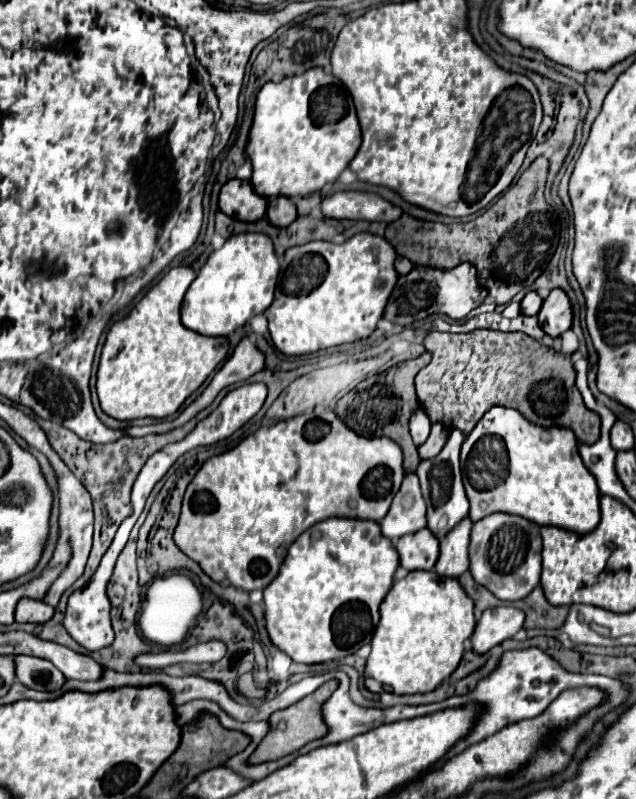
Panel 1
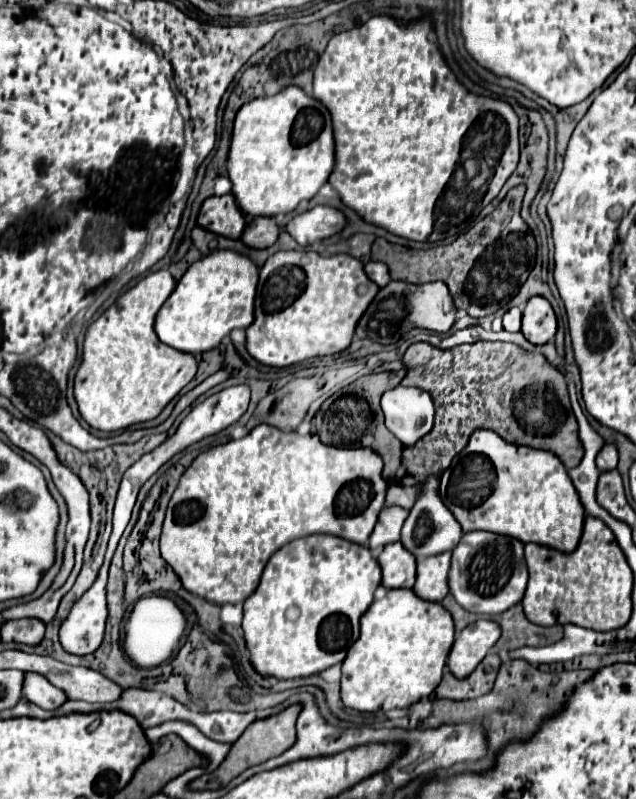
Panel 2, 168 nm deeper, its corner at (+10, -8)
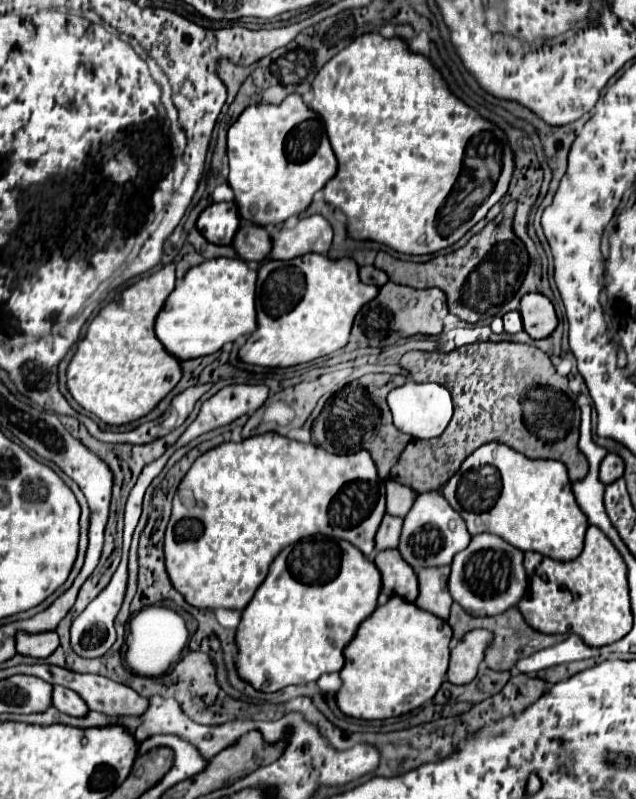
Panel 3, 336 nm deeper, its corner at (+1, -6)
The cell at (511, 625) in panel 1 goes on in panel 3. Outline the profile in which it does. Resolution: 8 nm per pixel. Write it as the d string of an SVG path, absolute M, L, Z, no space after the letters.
M473 629L451 649L451 661L447 679L455 685L471 683L477 675L481 661L485 659L485 651L491 645L493 633L487 629Z

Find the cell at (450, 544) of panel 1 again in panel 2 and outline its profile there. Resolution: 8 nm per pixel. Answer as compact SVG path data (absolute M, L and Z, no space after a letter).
M450 553L438 557L424 557L416 563L416 585L412 587L424 601L440 603L448 595L448 569Z

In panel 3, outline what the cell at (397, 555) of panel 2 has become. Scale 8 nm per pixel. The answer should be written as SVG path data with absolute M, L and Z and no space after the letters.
M387 549L381 551L375 557L375 565L381 571L383 579L383 593L391 595L401 595L407 601L415 601L419 593L419 583L417 583L417 573L415 569L401 557L397 549Z

